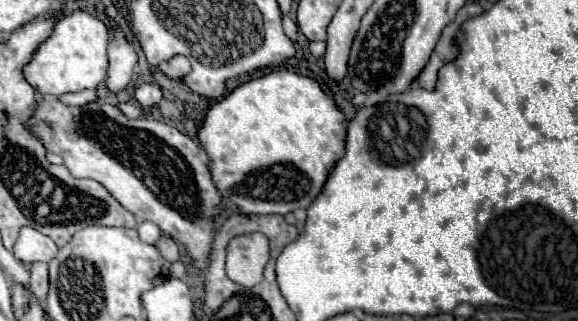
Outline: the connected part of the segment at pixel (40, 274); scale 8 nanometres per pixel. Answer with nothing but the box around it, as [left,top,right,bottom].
[29,263,49,305]

